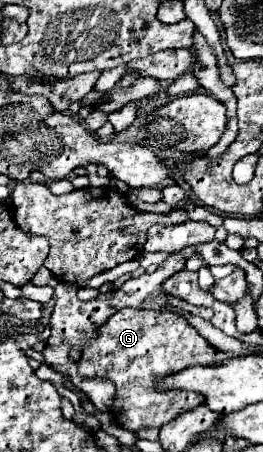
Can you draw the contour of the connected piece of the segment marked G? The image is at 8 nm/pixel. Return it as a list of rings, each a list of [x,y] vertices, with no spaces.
[[[122,308],[86,342],[78,362],[78,374],[82,378],[102,378],[112,382],[116,386],[116,396],[110,408],[112,420],[120,428],[138,432],[152,426],[160,428],[182,410],[202,404],[202,394],[188,390],[160,390],[158,382],[188,366],[212,366],[216,364],[216,356],[218,350],[180,314]]]

